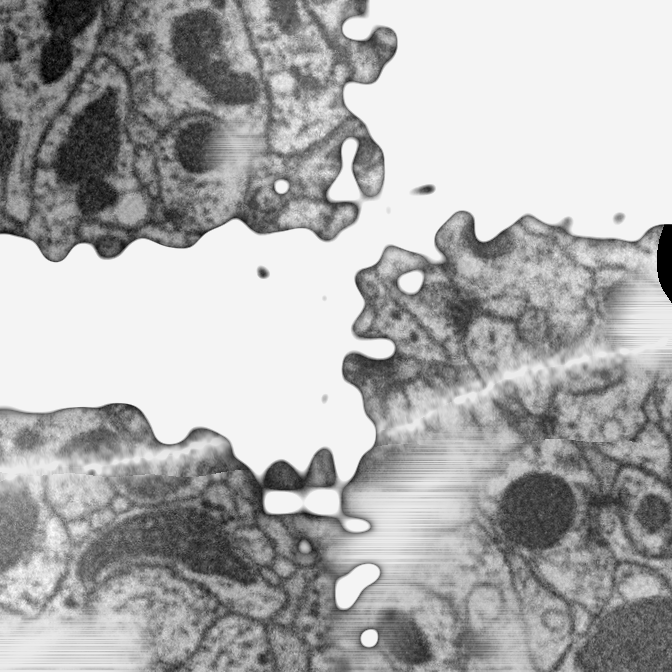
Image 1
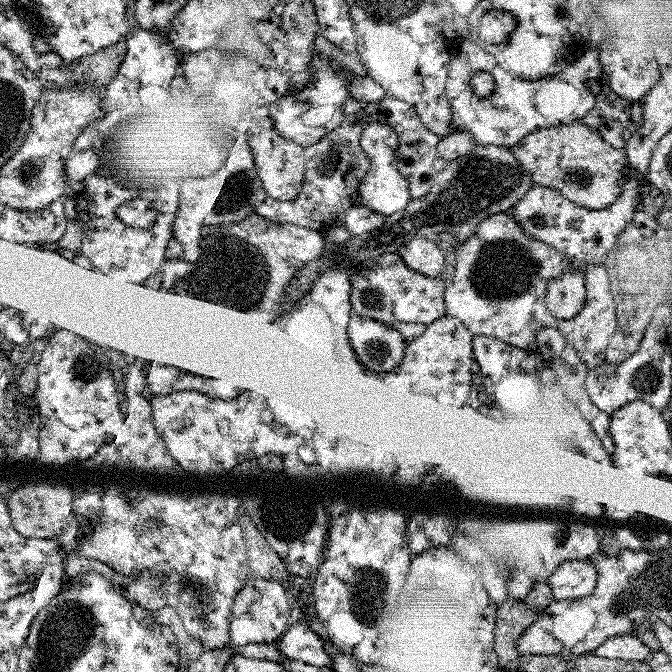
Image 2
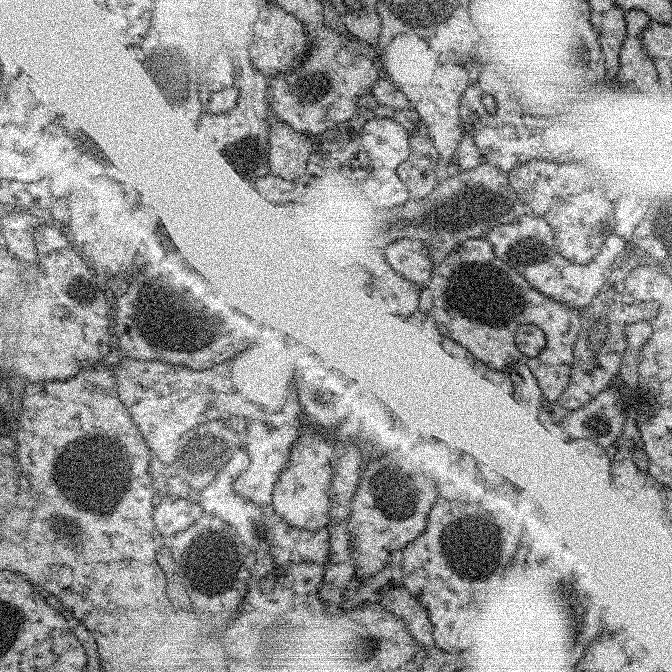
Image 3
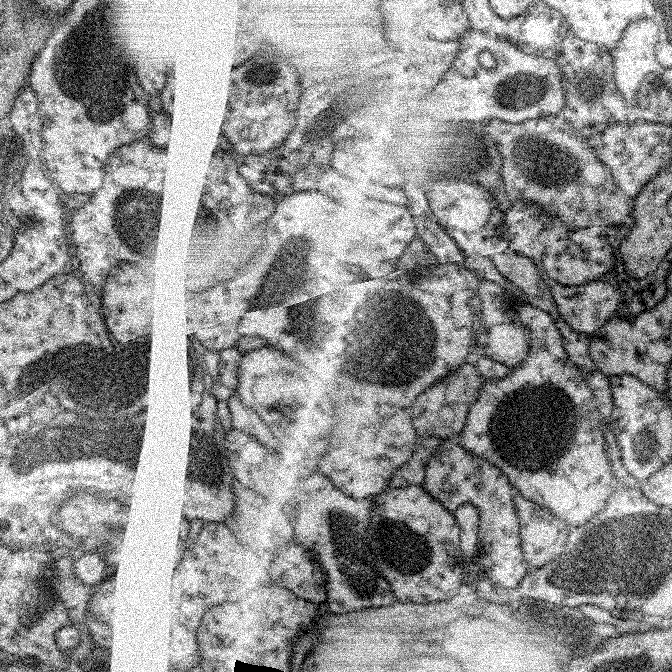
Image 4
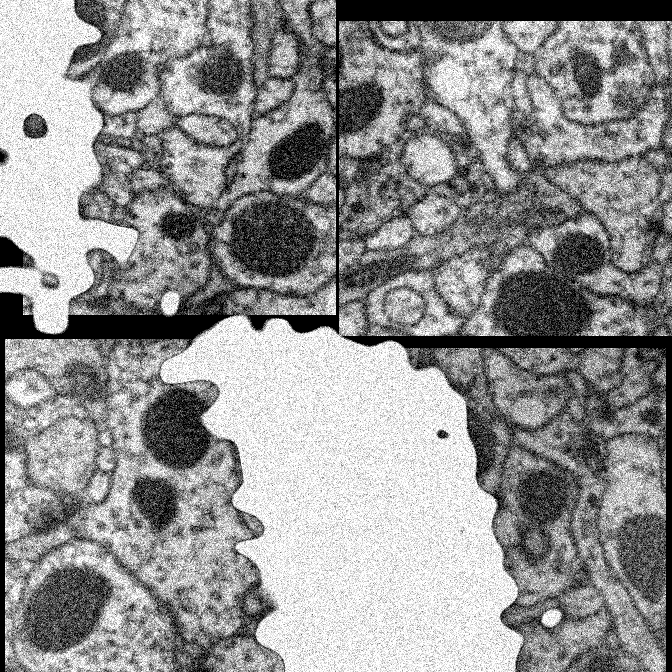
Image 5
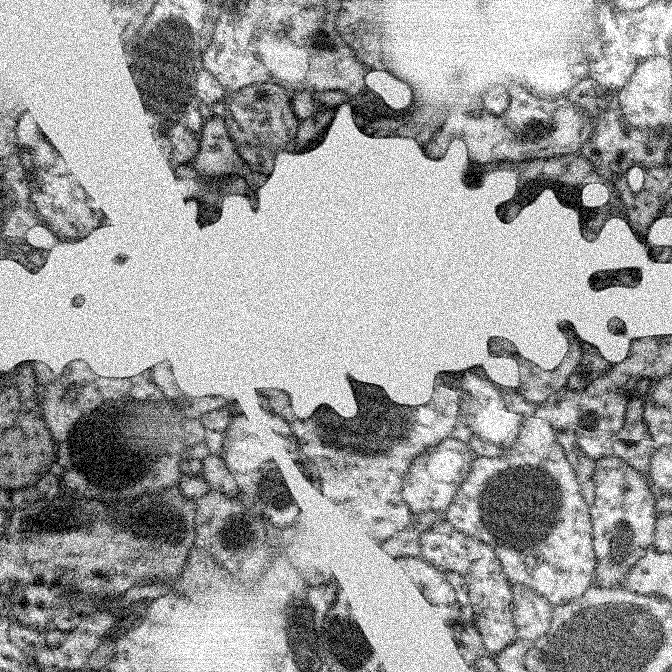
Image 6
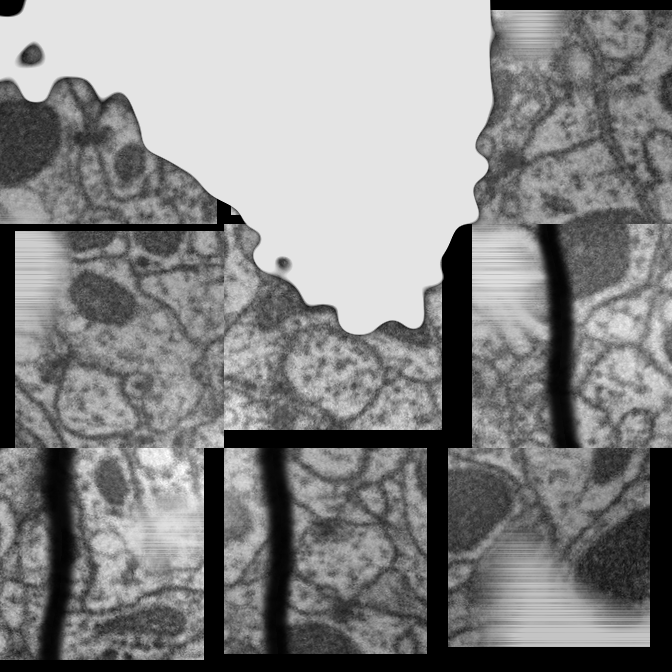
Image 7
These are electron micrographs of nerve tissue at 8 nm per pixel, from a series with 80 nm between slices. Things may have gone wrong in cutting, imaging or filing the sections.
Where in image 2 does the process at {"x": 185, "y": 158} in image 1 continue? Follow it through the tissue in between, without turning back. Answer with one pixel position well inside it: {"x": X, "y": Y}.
{"x": 279, "y": 161}

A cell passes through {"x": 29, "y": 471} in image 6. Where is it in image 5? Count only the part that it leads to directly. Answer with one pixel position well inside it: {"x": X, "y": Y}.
{"x": 63, "y": 459}

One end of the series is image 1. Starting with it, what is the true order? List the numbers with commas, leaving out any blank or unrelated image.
1, 7, 4, 6, 2, 3, 5

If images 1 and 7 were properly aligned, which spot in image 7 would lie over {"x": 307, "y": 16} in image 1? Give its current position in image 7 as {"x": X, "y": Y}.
{"x": 137, "y": 481}

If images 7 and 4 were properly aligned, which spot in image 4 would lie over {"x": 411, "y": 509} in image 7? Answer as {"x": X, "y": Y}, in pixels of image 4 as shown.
{"x": 432, "y": 181}

